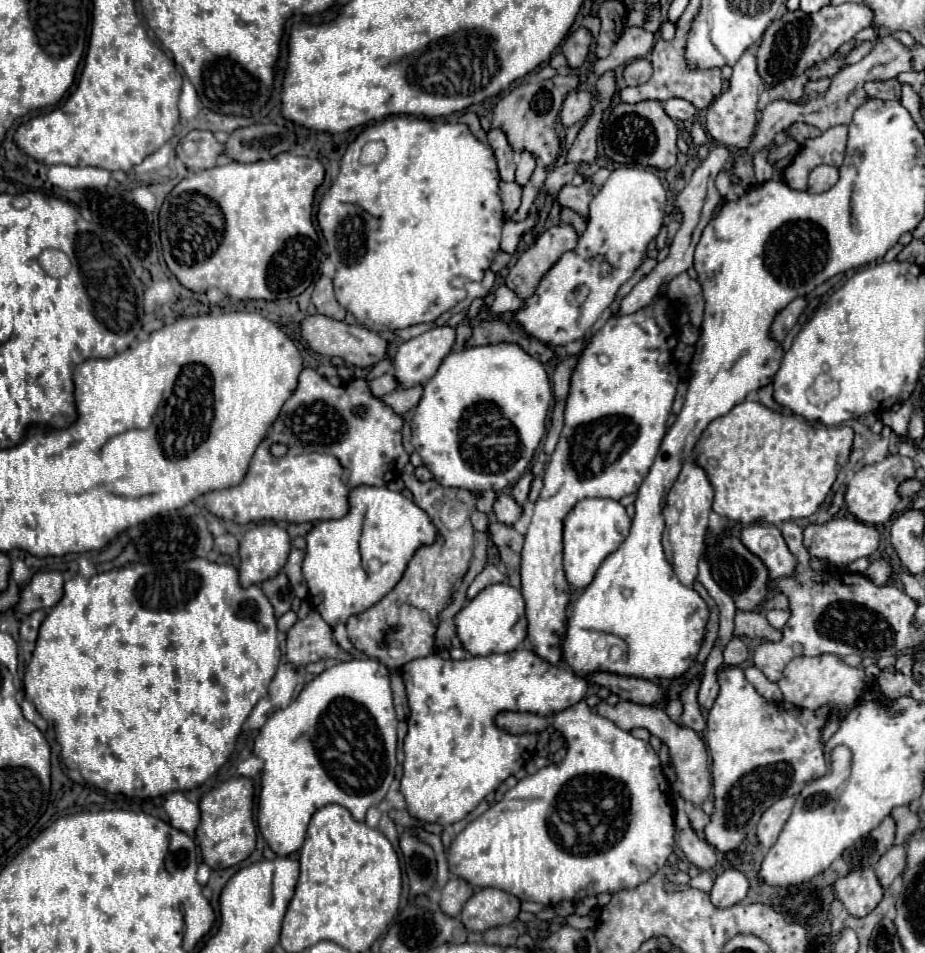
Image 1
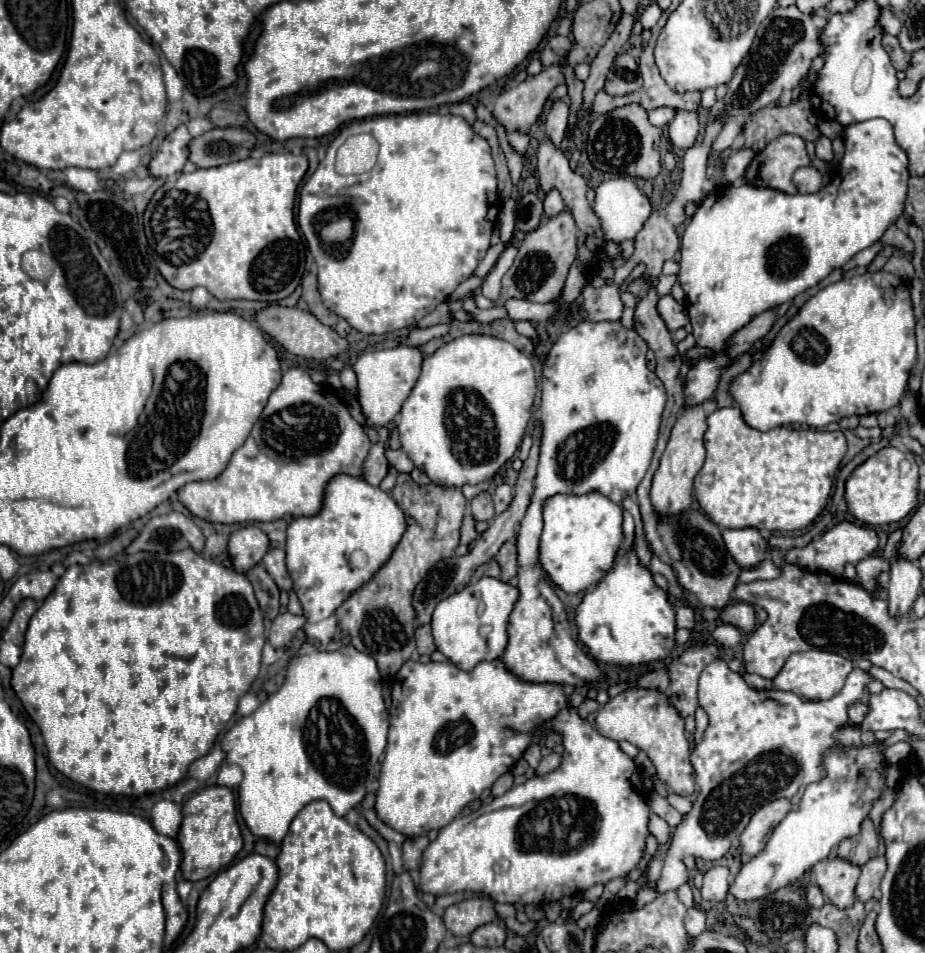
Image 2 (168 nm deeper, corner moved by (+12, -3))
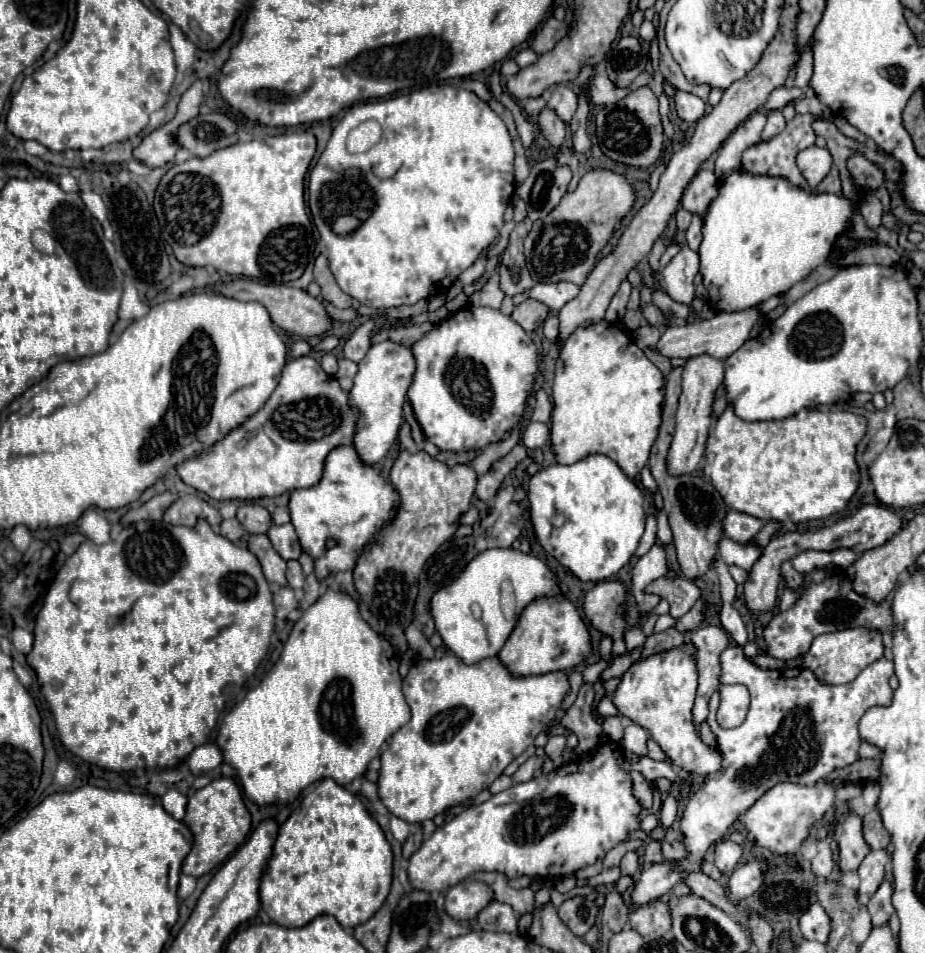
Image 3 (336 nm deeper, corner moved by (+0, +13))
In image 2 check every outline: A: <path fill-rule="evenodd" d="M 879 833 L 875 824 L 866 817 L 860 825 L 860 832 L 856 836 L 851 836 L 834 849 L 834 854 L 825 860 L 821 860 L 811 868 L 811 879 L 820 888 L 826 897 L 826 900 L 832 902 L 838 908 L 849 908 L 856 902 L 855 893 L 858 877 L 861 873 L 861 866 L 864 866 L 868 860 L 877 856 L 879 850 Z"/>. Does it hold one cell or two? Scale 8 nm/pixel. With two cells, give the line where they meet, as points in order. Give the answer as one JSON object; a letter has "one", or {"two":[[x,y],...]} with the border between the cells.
{"A":{"two":[[834,854],[840,855],[860,867]]}}

